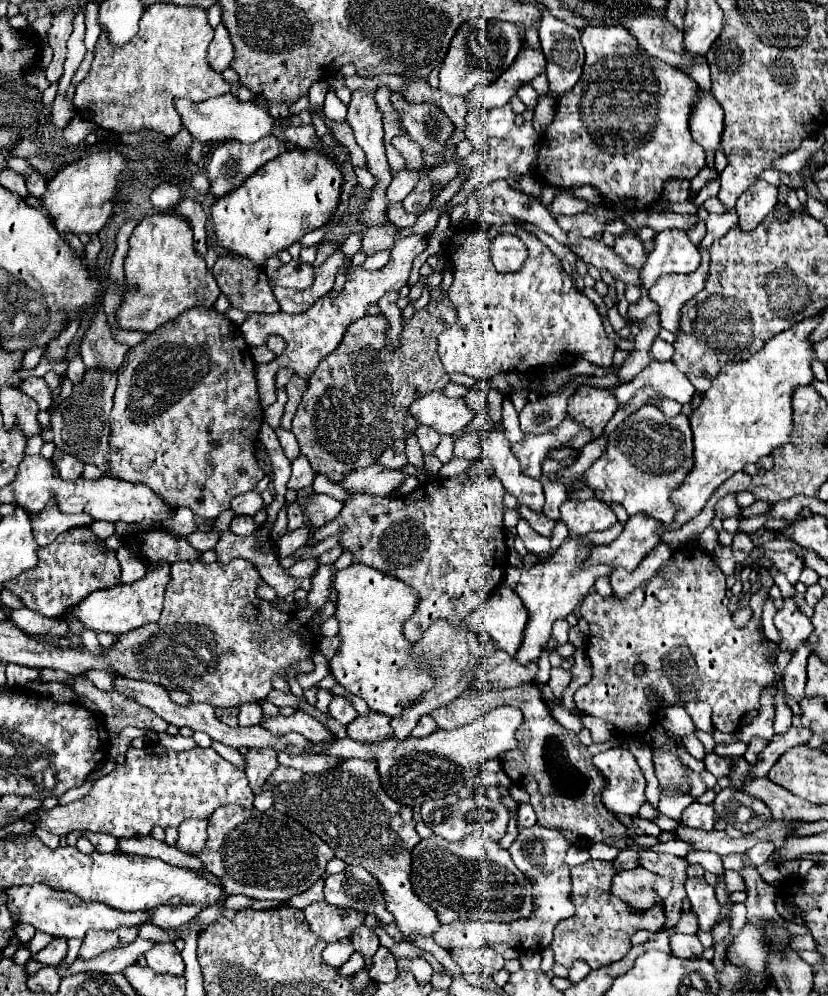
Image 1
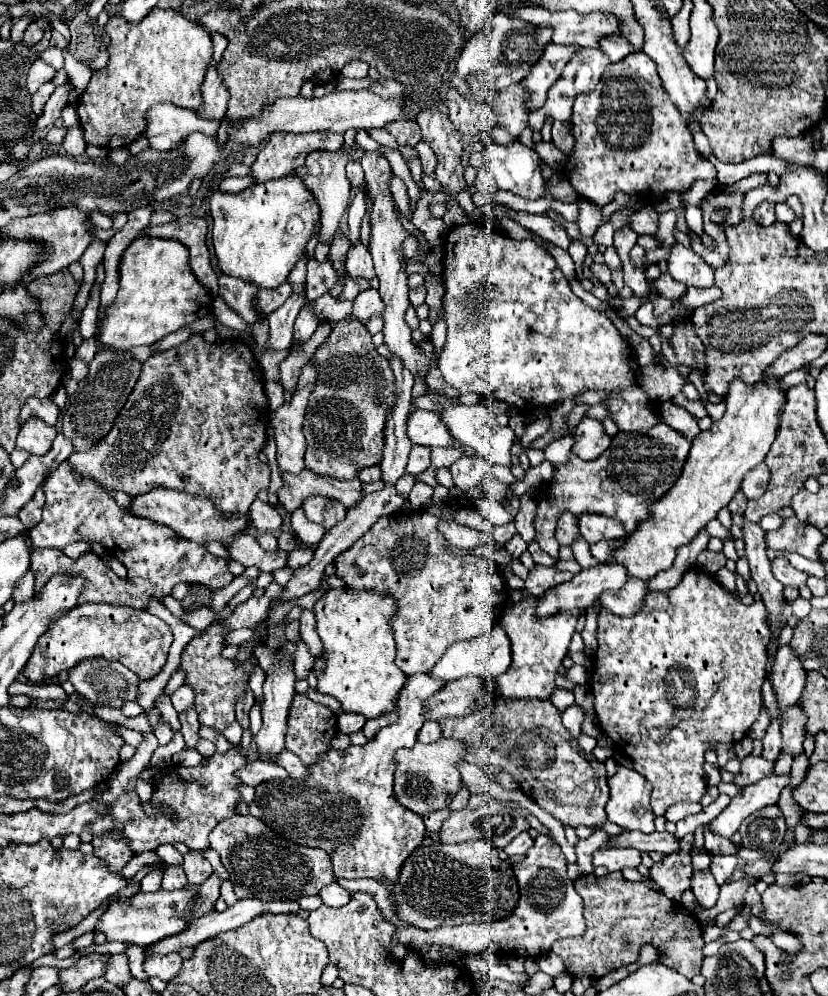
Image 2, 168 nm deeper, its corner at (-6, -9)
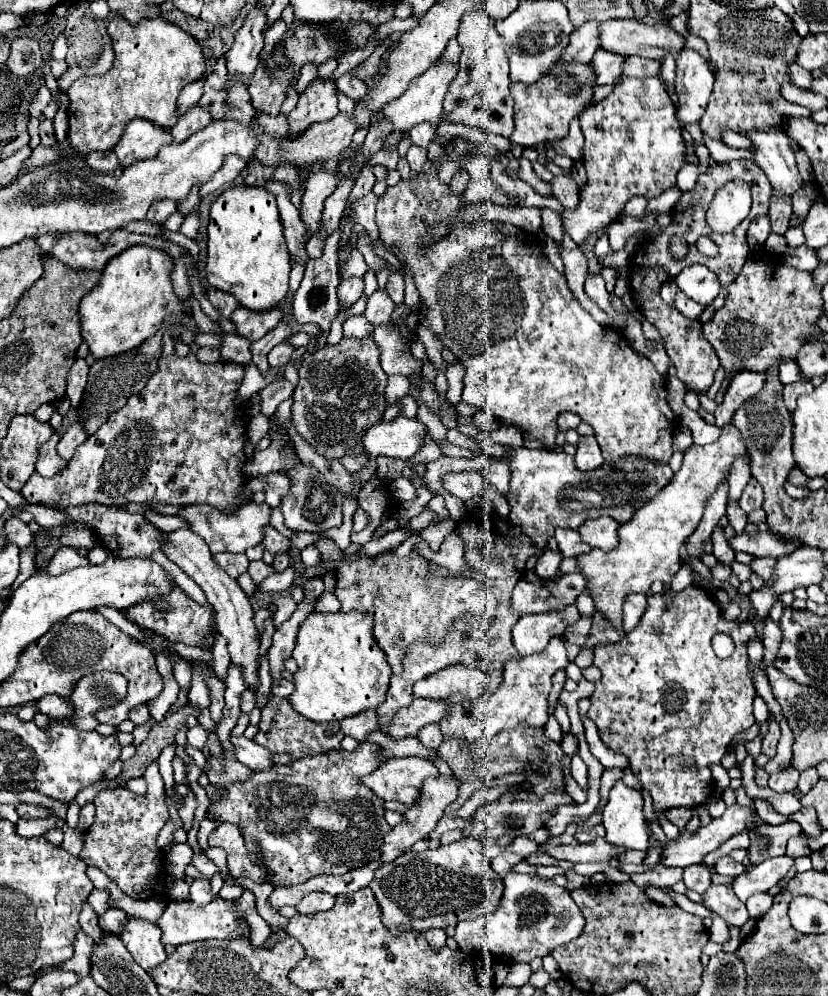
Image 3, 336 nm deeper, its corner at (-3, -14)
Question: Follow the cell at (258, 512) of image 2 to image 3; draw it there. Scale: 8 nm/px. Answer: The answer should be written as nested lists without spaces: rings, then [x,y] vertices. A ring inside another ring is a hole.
[[[267,526],[263,542],[265,542],[265,546],[267,546],[267,550],[269,550],[271,554],[283,554],[283,552],[289,552],[289,548],[291,548],[289,540],[287,540],[285,536],[281,536],[281,534],[279,534],[275,528],[271,528],[271,526]]]

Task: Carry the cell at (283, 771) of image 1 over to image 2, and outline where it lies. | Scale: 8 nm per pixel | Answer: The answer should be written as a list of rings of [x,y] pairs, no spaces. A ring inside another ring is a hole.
[[[252,759],[246,769],[242,769],[242,773],[238,773],[238,777],[242,777],[242,781],[246,785],[252,785],[252,787],[258,787],[260,783],[266,783],[266,781],[274,781],[274,779],[286,779],[288,773],[276,765],[276,763],[264,763],[264,761],[256,761]]]

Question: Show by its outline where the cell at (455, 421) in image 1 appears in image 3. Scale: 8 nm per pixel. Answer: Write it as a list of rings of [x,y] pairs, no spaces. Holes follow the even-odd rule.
[[[397,416],[393,420],[379,420],[363,434],[363,450],[367,456],[411,458],[423,444],[427,426],[417,418]]]

